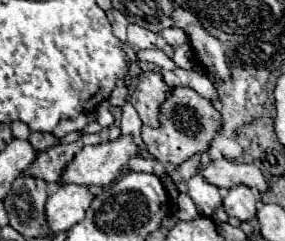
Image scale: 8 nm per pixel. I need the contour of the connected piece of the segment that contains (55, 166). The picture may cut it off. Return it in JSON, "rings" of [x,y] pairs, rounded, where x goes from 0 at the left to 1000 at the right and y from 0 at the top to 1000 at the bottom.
{"rings":[[[284,560],[256,593],[207,593],[158,627],[137,627],[102,701],[88,701],[88,734],[137,734],[158,759],[207,759],[228,693],[256,668],[284,610],[319,593],[326,568],[340,577],[340,560]]]}

